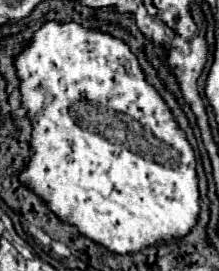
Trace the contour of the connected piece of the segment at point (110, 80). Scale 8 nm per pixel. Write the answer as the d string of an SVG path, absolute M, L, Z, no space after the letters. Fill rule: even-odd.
M46 23L42 29L38 29L32 35L30 45L20 53L16 67L18 67L18 77L22 79L22 101L26 103L28 113L34 123L34 133L30 141L32 159L28 163L28 169L20 175L20 181L26 183L34 193L38 193L62 221L70 221L82 235L86 235L88 239L96 243L102 243L112 253L136 253L158 241L170 241L176 237L184 237L192 229L192 225L198 219L198 211L200 211L198 179L194 171L194 151L186 135L178 129L168 105L162 101L162 97L154 91L154 87L142 75L142 69L138 67L138 61L130 53L126 43L110 37L108 33L90 31L76 23L66 23L66 25Z

